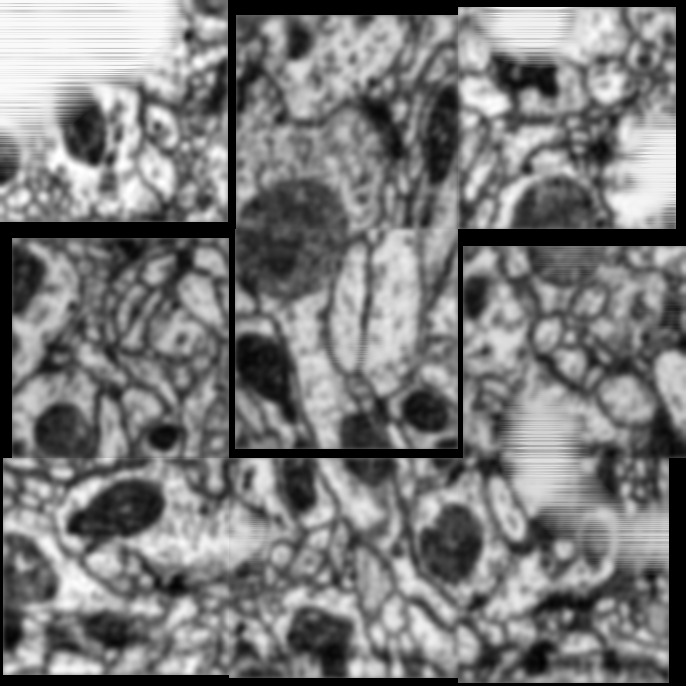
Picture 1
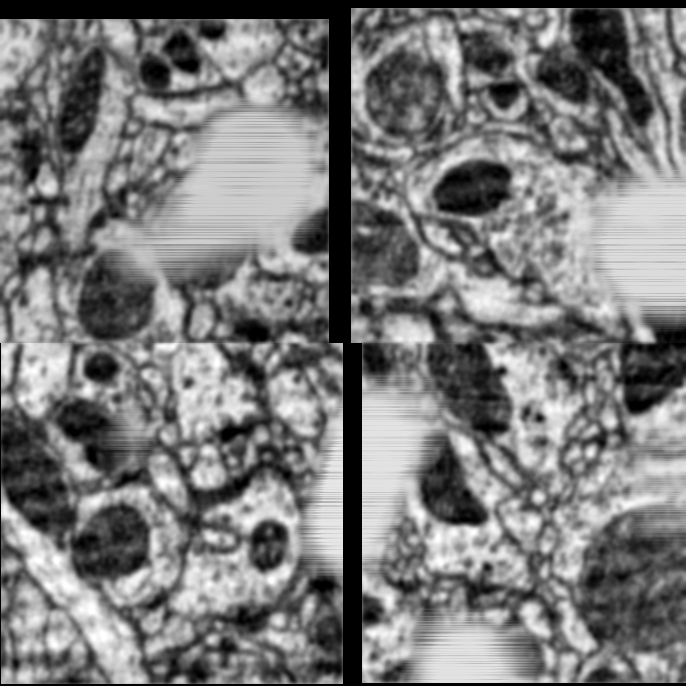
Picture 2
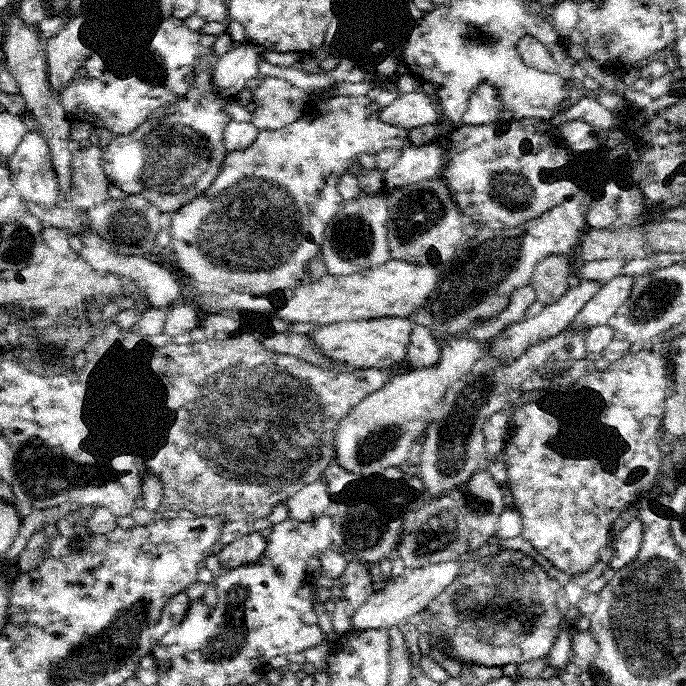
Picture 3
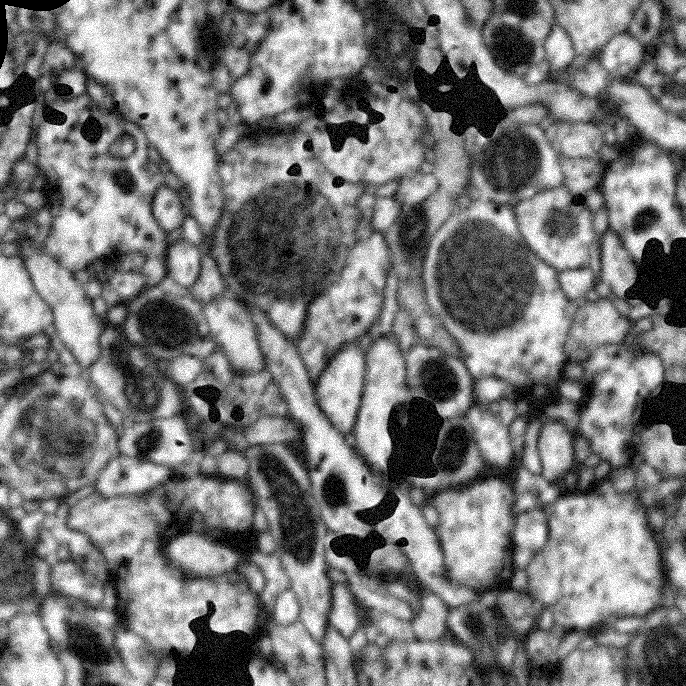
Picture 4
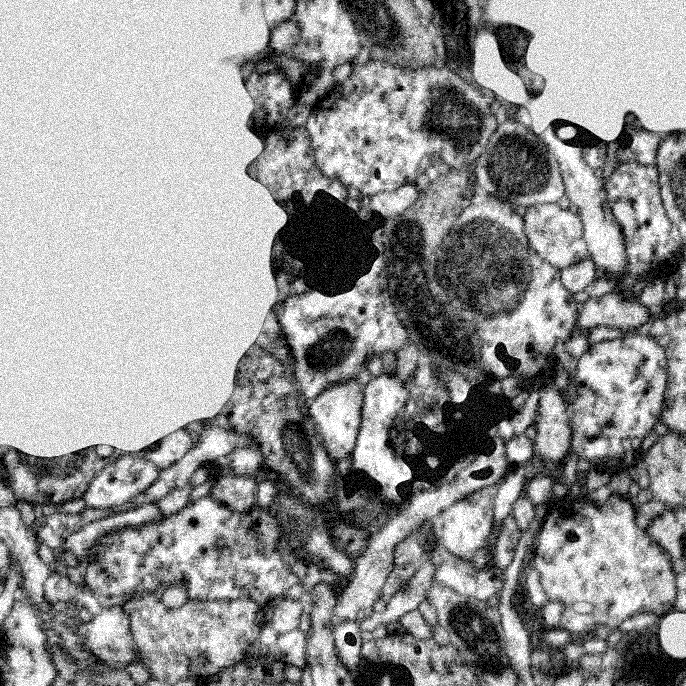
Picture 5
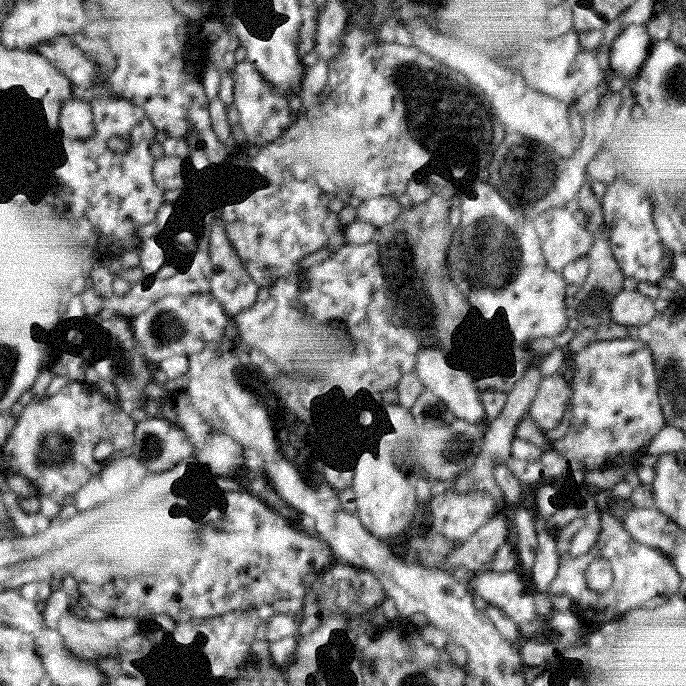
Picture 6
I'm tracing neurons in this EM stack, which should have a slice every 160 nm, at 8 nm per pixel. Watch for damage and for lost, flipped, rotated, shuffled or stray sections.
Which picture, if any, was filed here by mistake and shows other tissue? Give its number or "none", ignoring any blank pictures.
none

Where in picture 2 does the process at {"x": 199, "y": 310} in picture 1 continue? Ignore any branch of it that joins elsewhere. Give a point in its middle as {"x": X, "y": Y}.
{"x": 452, "y": 496}

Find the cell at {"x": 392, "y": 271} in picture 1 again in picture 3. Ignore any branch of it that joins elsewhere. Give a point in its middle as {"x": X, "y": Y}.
{"x": 396, "y": 287}

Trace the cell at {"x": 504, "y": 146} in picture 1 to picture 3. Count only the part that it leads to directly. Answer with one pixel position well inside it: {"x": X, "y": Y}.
{"x": 91, "y": 191}

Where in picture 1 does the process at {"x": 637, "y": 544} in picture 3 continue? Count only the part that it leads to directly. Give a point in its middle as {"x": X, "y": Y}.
{"x": 105, "y": 561}

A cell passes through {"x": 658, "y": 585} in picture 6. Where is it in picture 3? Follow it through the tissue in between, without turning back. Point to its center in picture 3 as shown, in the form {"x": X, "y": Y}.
{"x": 466, "y": 41}

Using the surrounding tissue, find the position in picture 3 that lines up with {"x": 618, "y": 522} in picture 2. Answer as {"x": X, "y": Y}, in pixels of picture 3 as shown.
{"x": 208, "y": 465}

